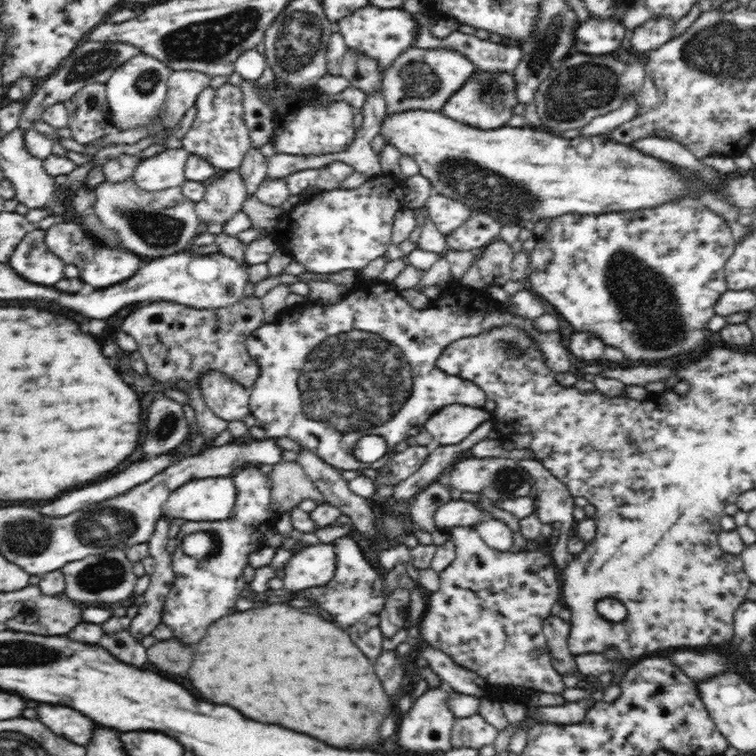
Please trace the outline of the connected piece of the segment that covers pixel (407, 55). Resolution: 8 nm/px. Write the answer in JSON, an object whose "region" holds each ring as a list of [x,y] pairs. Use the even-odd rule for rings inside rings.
{"region":[[[410,46],[408,50],[401,51],[392,66],[388,66],[382,78],[382,93],[388,113],[392,110],[434,110],[441,111],[448,98],[468,82],[472,72],[477,66],[464,54],[452,49],[423,49]]]}

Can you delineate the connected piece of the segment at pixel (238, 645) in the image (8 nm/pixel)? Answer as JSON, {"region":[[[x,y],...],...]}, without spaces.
{"region":[[[286,604],[252,608],[252,610],[246,610],[246,612],[236,612],[236,614],[230,614],[226,618],[220,618],[218,622],[213,622],[208,627],[204,640],[201,640],[200,644],[194,647],[193,654],[194,662],[192,662],[187,674],[192,686],[204,698],[208,698],[210,702],[228,702],[228,706],[236,706],[236,710],[240,710],[242,714],[248,714],[248,718],[256,718],[256,722],[276,722],[278,726],[288,726],[288,730],[300,730],[302,734],[312,734],[312,738],[320,738],[322,742],[328,742],[328,746],[356,746],[356,750],[360,750],[360,746],[374,744],[380,736],[380,726],[384,722],[384,716],[391,710],[390,696],[384,690],[381,680],[376,678],[374,666],[354,646],[350,636],[344,630],[340,630],[338,626],[322,620],[320,616],[298,612],[296,608],[286,606]]]}

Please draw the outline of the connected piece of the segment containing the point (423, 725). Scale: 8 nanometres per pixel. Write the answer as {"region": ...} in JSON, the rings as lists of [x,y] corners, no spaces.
{"region":[[[428,688],[428,692],[424,696],[418,697],[416,704],[412,706],[412,710],[407,712],[402,722],[398,722],[398,744],[402,746],[402,750],[406,754],[426,754],[426,752],[434,752],[434,750],[448,751],[451,748],[451,730],[455,724],[455,716],[447,707],[448,692],[444,688],[440,690],[432,690]]]}

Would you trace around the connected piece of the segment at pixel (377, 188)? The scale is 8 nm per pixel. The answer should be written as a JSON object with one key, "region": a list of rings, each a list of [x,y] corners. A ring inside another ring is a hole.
{"region":[[[383,174],[352,190],[321,190],[308,203],[284,212],[271,235],[280,249],[310,272],[334,274],[348,269],[362,270],[383,256],[390,246],[394,214],[403,208],[402,192],[401,182]]]}

